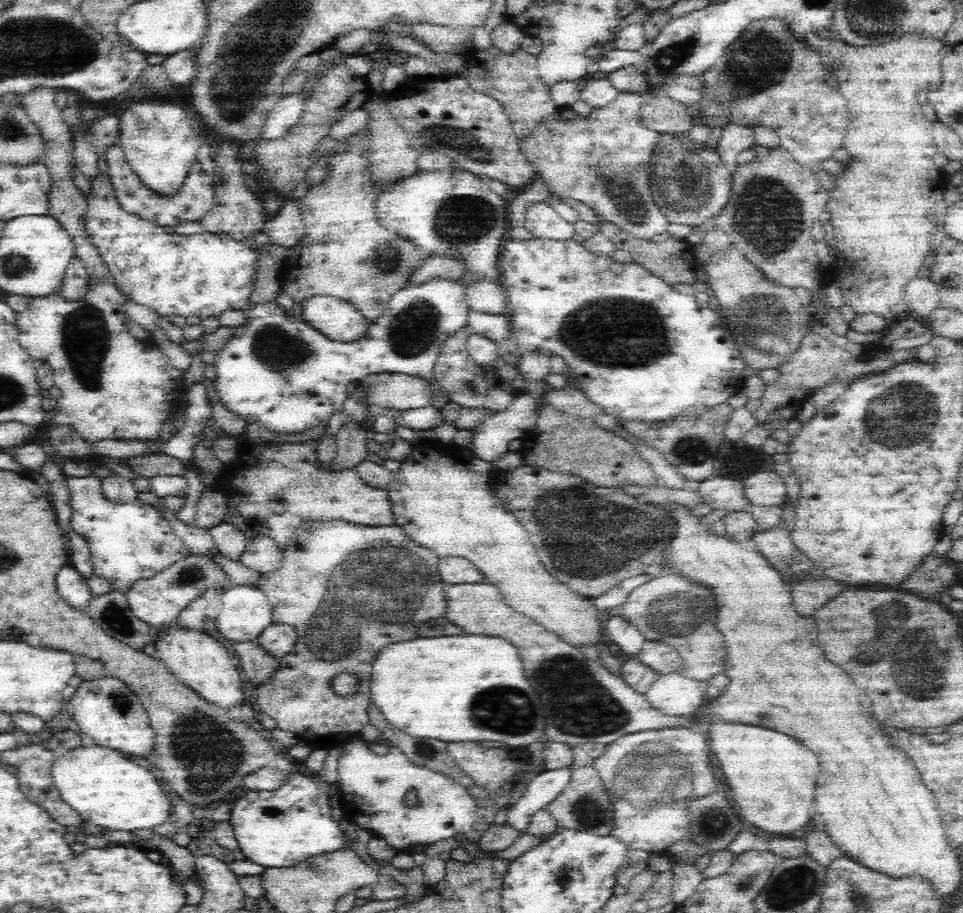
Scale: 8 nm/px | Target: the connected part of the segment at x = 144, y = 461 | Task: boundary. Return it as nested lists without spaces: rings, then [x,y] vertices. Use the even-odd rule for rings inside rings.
[[[162,453],[142,455],[122,461],[130,466],[132,472],[143,477],[144,481],[158,475],[185,476],[185,472],[189,469],[180,459]]]

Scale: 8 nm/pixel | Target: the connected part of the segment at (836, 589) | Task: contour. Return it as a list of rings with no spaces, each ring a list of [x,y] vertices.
[[[806,576],[804,580],[791,588],[794,608],[800,616],[814,616],[818,608],[822,608],[849,588],[832,578],[822,577],[821,579],[813,580],[812,577]]]

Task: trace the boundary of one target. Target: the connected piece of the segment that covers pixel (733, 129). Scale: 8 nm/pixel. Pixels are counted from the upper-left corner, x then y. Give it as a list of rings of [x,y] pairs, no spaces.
[[[729,123],[729,126],[724,127],[721,131],[716,150],[722,164],[728,169],[728,172],[733,173],[740,164],[740,154],[755,146],[752,127]]]

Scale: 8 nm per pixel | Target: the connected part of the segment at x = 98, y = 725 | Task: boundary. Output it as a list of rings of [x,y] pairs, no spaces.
[[[106,676],[98,680],[83,680],[69,701],[79,732],[89,736],[96,745],[140,758],[154,750],[154,731],[148,713],[136,693],[121,680]]]

